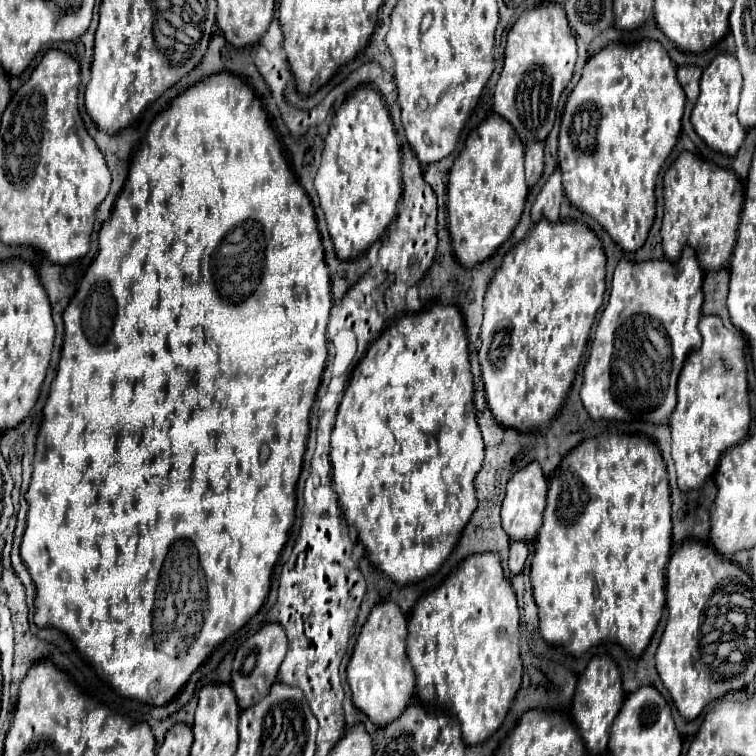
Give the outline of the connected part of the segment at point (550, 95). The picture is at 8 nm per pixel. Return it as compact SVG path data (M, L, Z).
M538 3L526 9L506 37L504 67L494 91L494 111L516 129L524 145L544 141L550 133L560 93L568 85L576 63L576 41L562 7Z

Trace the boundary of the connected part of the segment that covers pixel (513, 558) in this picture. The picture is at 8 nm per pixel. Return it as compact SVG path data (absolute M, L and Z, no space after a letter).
M512 541L510 543L510 561L508 567L512 573L520 573L524 567L524 561L528 557L528 547L524 541Z

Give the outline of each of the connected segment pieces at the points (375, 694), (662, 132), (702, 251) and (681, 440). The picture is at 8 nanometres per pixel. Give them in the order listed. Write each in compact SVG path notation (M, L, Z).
M376 603L356 639L348 683L354 705L378 727L388 725L414 697L414 671L406 655L408 621L396 603Z
M644 39L636 45L620 45L620 43L610 43L606 47L602 47L600 51L596 51L584 65L582 69L582 77L576 83L576 87L570 91L568 101L566 101L566 109L562 115L562 123L560 123L560 135L558 135L558 161L560 161L560 169L562 169L562 185L566 191L566 197L570 199L572 205L576 205L580 211L584 211L586 215L594 217L606 231L608 235L624 249L624 251L636 251L644 245L646 235L650 231L650 225L654 221L654 207L656 207L656 199L654 199L654 185L660 173L662 163L666 161L666 157L670 155L678 135L680 135L680 119L684 113L684 101L686 95L682 91L682 85L678 83L676 77L676 65L674 61L668 57L668 53L664 51L664 47L654 41L654 39Z
M682 151L664 175L664 219L660 231L664 257L674 259L684 245L690 245L704 271L724 267L736 243L742 201L744 185L734 171L704 161L690 151Z
M704 315L700 321L702 345L688 353L680 379L678 379L678 403L670 415L672 431L672 459L676 463L678 487L682 491L700 489L704 481L716 471L718 457L724 449L740 443L748 435L750 427L750 399L748 399L748 379L746 379L746 341L740 333L724 327L718 315Z

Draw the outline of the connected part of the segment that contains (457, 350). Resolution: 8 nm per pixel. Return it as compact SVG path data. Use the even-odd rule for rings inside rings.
M454 305L426 307L418 313L404 313L404 317L398 319L396 325L384 329L380 339L368 347L364 359L354 367L344 399L338 407L336 425L332 431L330 461L332 461L332 479L334 479L334 487L336 487L344 517L348 525L352 525L358 531L358 539L366 545L368 557L376 565L376 569L380 569L384 575L394 579L398 585L418 583L420 579L436 573L438 567L446 561L446 557L454 549L458 535L462 533L464 525L468 523L470 515L476 509L474 477L480 471L480 465L484 461L484 443L482 443L482 435L480 435L478 421L476 421L476 409L474 409L472 371L470 371L470 357L468 357L468 329L466 329L462 313Z

